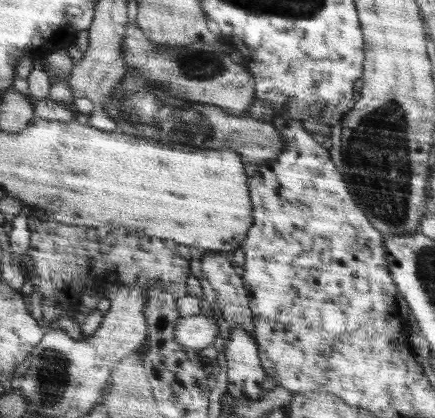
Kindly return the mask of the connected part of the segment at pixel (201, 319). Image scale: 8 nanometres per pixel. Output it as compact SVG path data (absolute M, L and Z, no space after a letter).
M207 309L203 313L181 318L174 329L174 341L196 351L211 346L218 335L217 320Z

